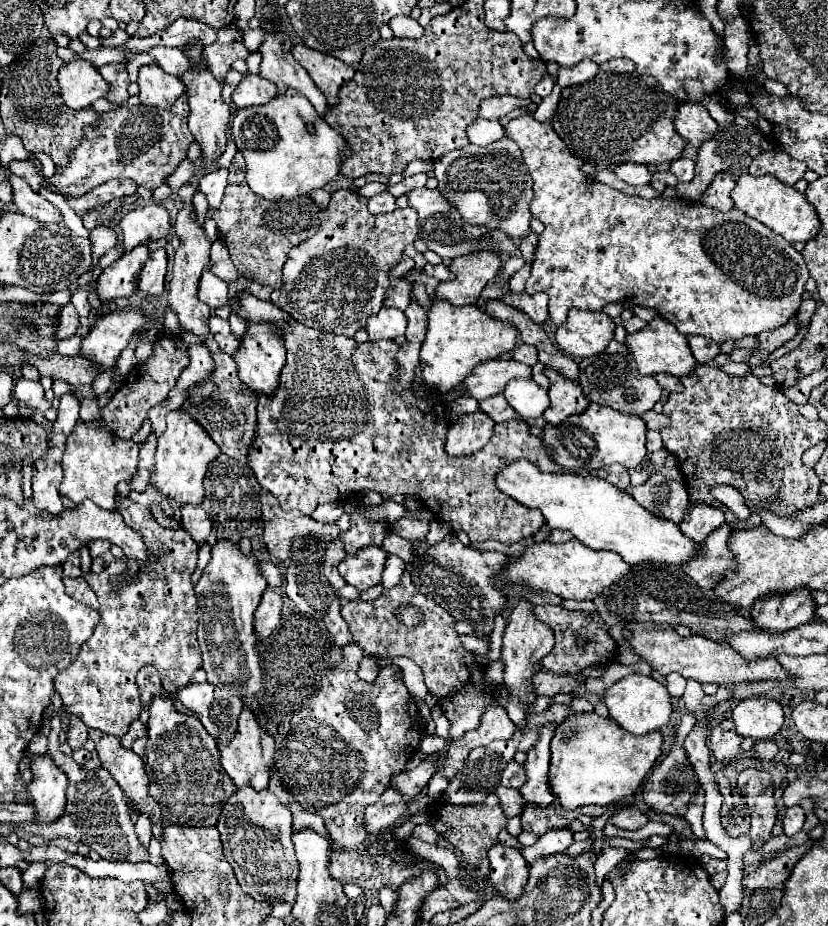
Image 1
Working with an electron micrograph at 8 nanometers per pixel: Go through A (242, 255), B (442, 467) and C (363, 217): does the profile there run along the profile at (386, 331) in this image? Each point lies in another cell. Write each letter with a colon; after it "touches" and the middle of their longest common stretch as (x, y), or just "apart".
A: apart
B: touches (381, 339)
C: touches (371, 315)

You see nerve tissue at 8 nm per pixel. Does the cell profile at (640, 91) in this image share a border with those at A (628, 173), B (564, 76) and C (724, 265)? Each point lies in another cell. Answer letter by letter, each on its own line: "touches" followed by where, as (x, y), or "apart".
A: touches (633, 162)
B: touches (582, 82)
C: touches (564, 143)

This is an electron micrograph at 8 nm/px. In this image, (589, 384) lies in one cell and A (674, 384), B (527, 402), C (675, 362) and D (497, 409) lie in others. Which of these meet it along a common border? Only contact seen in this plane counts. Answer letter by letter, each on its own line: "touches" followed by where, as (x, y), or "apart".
A: touches (658, 382)
B: apart
C: touches (635, 363)
D: apart

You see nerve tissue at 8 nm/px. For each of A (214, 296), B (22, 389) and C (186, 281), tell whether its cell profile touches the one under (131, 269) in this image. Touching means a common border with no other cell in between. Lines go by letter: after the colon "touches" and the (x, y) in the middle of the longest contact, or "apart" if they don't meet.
A: apart
B: apart
C: apart

